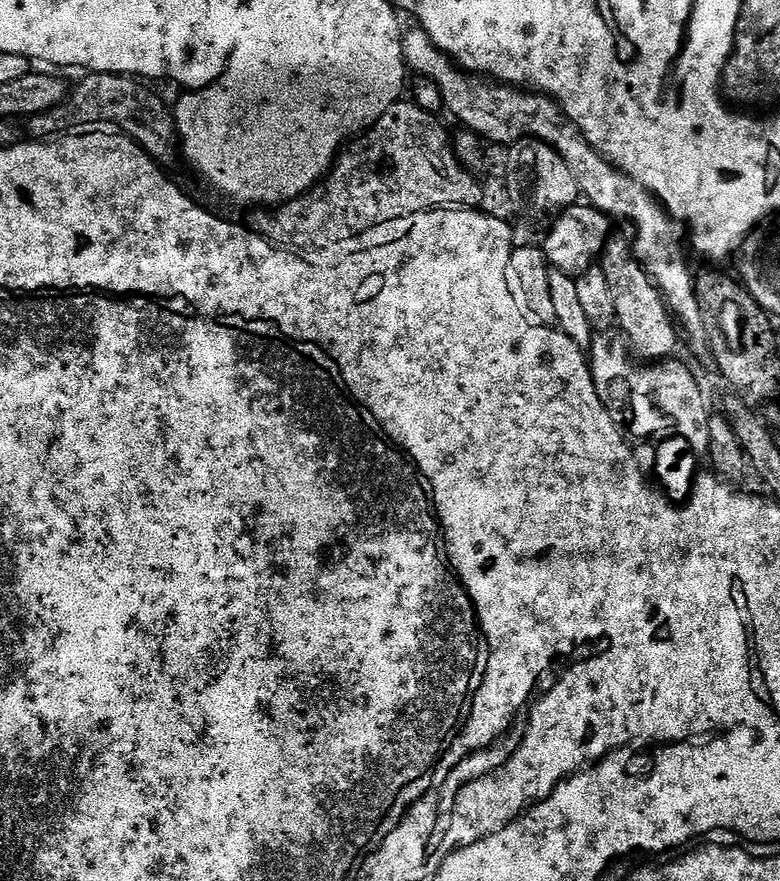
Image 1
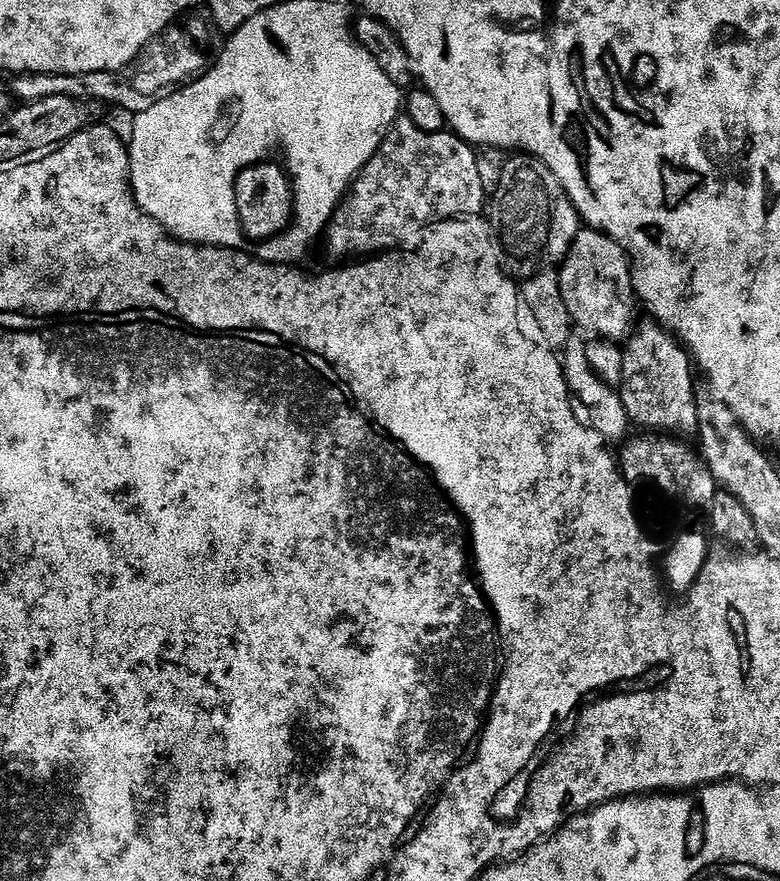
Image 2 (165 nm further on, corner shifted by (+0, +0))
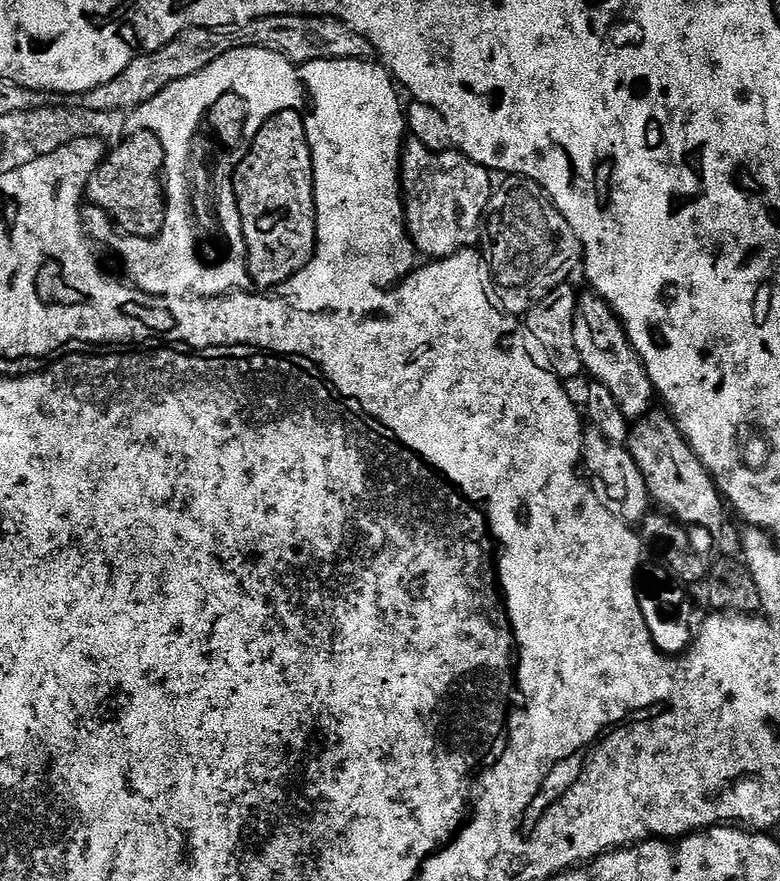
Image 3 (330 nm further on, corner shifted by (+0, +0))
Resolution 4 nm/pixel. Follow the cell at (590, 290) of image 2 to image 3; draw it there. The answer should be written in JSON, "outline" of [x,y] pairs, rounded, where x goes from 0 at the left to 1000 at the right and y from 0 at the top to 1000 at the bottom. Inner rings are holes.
{"outline":[[[754,329],[740,339],[736,361],[736,393],[749,412],[747,421],[759,426],[763,435],[777,438],[792,456],[792,465],[806,479],[814,479],[831,471],[837,462],[838,442],[826,419],[826,412],[813,397],[800,369],[791,361],[785,348],[771,341],[763,331]]]}

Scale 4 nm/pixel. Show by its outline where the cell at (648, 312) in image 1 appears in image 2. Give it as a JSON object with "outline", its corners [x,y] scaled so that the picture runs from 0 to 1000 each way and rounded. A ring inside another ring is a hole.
{"outline":[[[840,365],[829,367],[822,367],[797,395],[797,434],[792,444],[806,478],[827,486],[831,493],[891,491],[897,484],[897,464],[887,437],[888,410],[862,378]]]}

